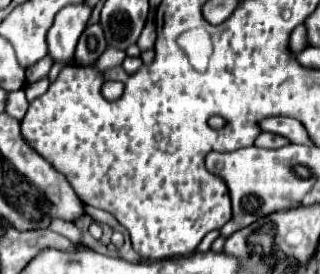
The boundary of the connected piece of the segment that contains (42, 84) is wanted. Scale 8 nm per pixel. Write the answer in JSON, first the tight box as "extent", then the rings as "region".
{"extent":[26,76,50,100],"region":[[[44,76],[44,78],[40,78],[38,82],[34,82],[34,84],[26,86],[26,96],[28,96],[28,100],[34,100],[36,96],[44,94],[44,92],[48,90],[48,86],[50,86],[50,80],[48,80],[48,76]]]}

